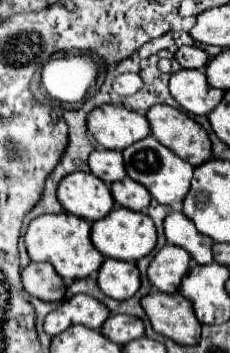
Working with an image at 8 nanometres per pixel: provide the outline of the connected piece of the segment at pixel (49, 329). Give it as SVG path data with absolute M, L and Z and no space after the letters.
M75 295L63 301L55 311L45 317L45 333L55 337L71 325L85 325L89 329L99 329L109 317L109 309L89 295Z

